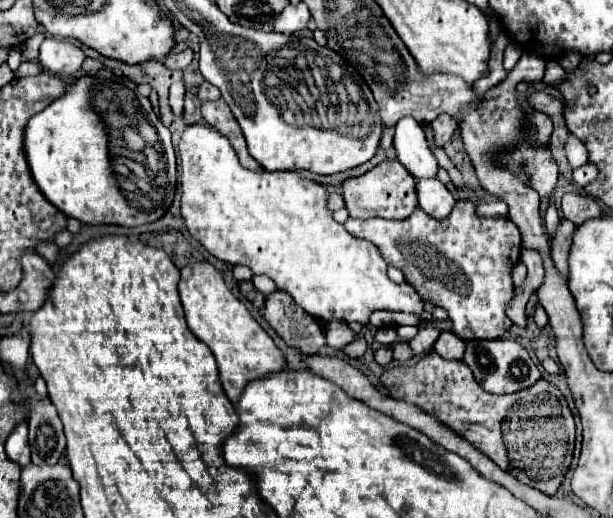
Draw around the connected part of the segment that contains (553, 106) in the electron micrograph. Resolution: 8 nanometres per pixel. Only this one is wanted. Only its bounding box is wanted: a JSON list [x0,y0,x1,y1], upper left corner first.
[527,92,565,116]

